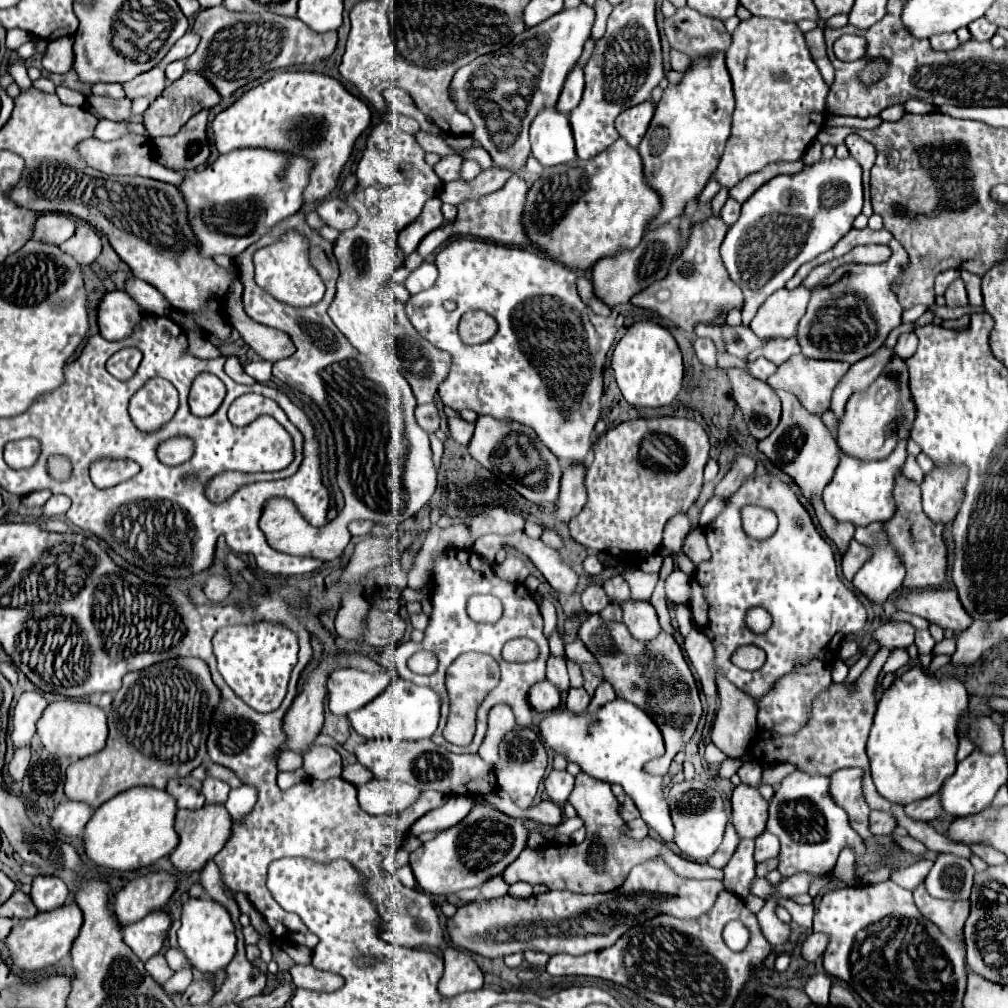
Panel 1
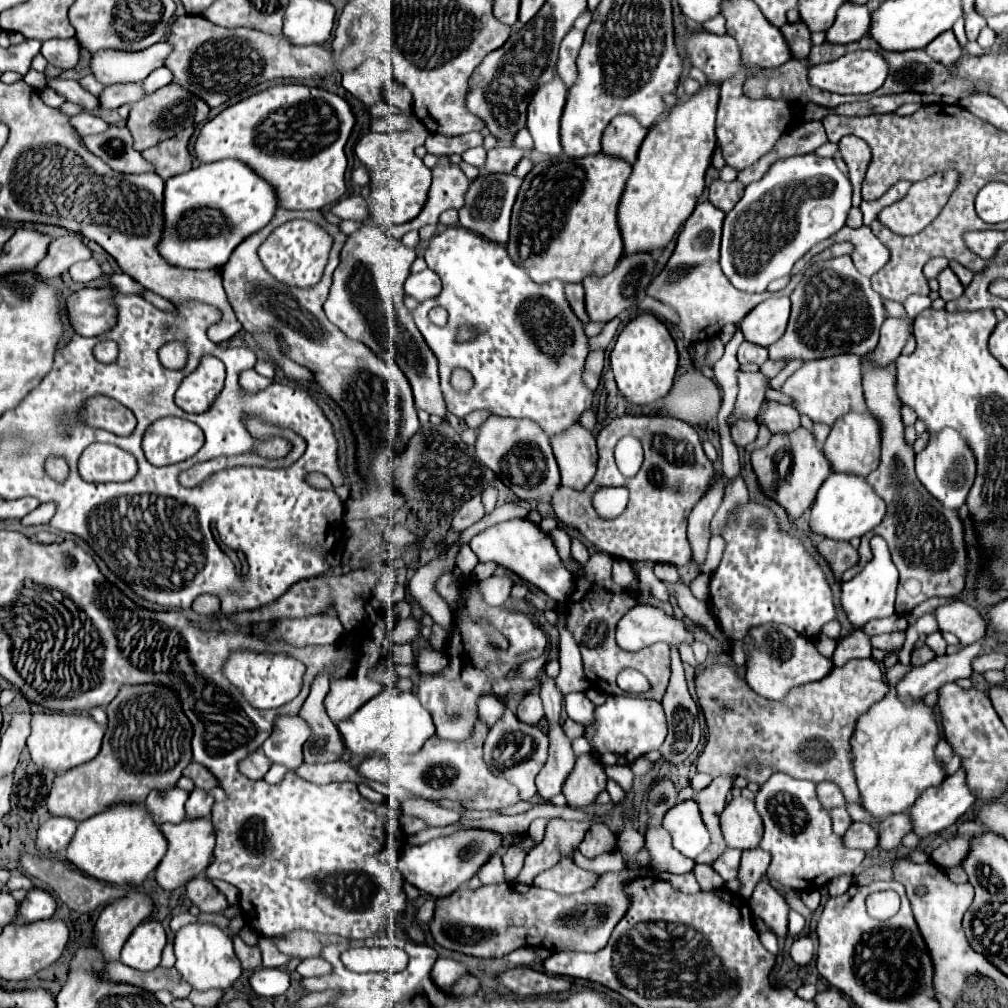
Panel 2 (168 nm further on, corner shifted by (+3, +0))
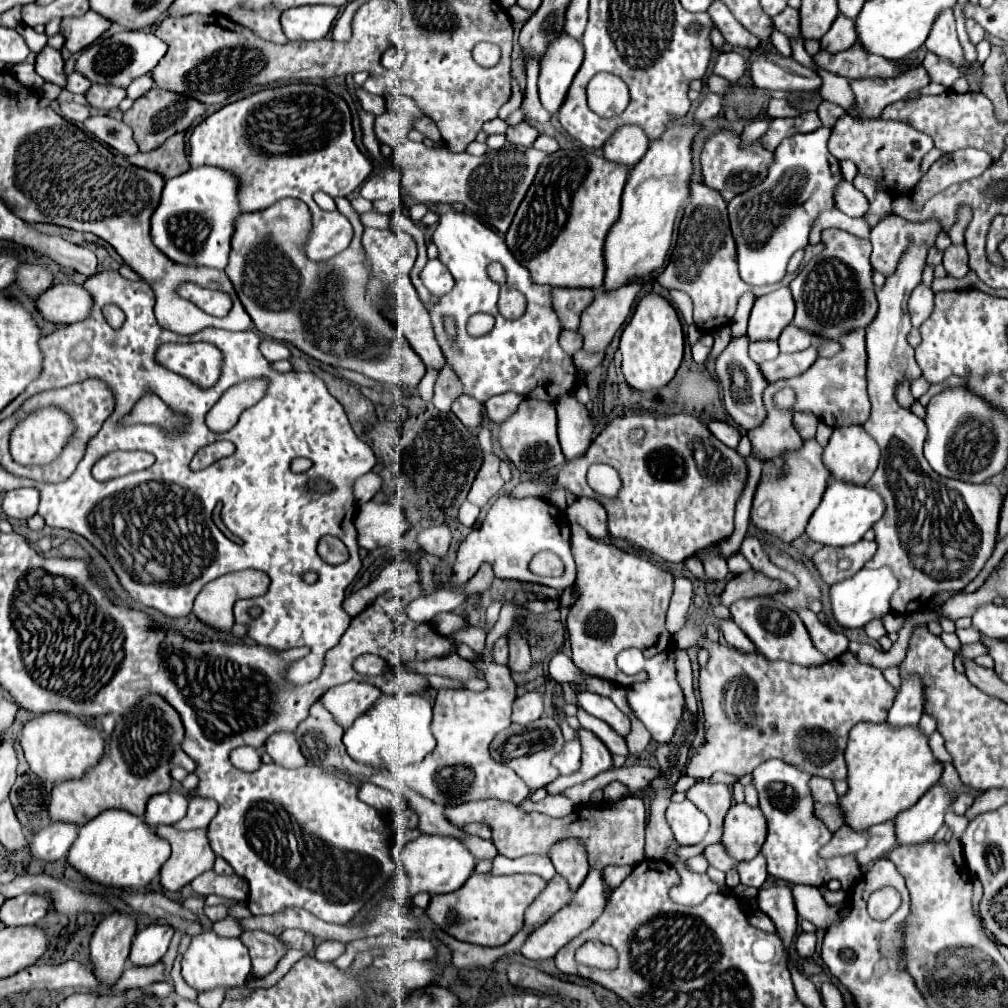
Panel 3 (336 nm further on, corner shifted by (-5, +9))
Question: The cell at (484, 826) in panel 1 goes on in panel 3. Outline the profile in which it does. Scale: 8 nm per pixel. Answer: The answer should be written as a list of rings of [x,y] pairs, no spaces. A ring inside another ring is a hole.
[[[421,834],[417,840],[409,842],[401,854],[401,864],[409,878],[408,896],[415,896],[417,892],[427,894],[447,894],[459,890],[475,868],[475,858],[463,846],[461,840],[449,836],[427,836]]]

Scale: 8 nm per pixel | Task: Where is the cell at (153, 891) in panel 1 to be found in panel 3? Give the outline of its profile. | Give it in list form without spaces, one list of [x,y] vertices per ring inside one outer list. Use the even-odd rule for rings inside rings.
[[[111,914],[97,926],[91,938],[93,974],[101,984],[115,984],[129,958],[131,938],[135,936],[135,918],[129,914]]]

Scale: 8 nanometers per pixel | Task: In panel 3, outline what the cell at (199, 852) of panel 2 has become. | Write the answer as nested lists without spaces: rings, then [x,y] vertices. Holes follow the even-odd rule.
[[[159,826],[155,830],[171,844],[171,858],[161,868],[161,886],[169,892],[179,892],[197,876],[213,868],[215,852],[209,846],[207,830],[177,832],[173,826]]]

